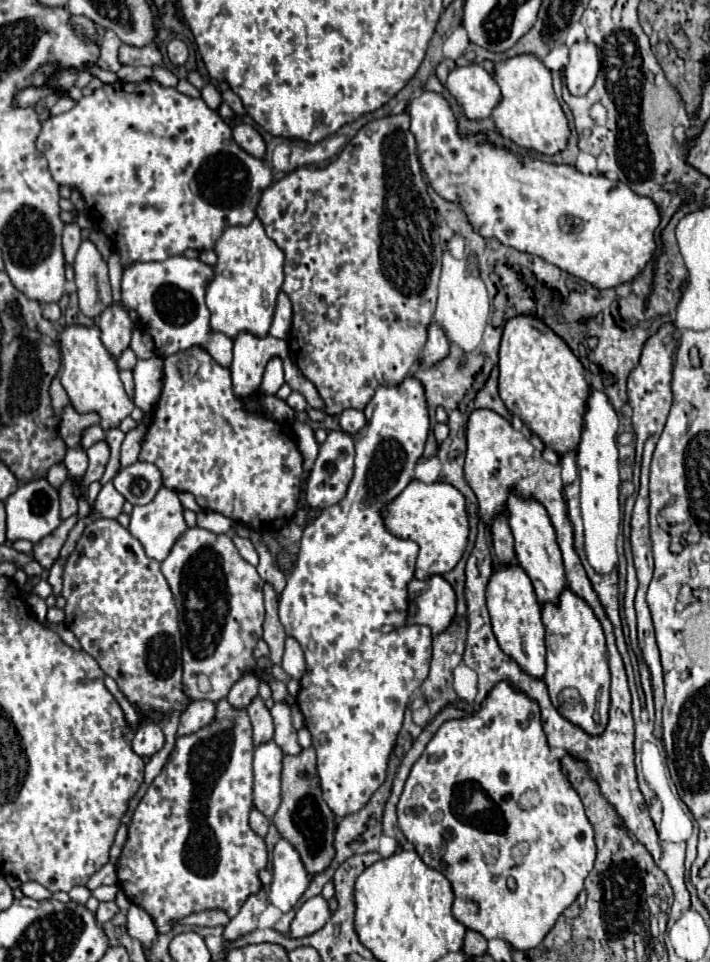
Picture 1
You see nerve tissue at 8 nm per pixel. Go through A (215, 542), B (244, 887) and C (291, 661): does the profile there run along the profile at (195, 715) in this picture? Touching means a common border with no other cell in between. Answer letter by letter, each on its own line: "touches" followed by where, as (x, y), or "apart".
A: touches (203, 699)
B: touches (202, 727)
C: apart

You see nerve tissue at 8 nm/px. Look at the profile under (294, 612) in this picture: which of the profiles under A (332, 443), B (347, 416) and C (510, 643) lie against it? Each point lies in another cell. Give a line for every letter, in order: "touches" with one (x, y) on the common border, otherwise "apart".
A: touches (349, 480)
B: touches (364, 425)
C: apart

